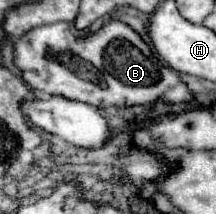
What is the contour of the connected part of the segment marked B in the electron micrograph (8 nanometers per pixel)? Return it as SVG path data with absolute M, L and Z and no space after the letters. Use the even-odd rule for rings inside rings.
M114 20L114 30L110 30L110 26L106 24L96 32L96 48L82 48L82 42L84 40L76 40L72 36L68 22L54 22L30 28L16 42L16 66L22 70L24 80L42 82L44 94L70 98L100 108L122 108L134 104L150 104L156 100L162 100L164 104L188 104L196 100L194 94L186 88L186 84L180 80L180 74L170 66L164 66L158 56L154 58L150 46L136 30L132 30L132 26Z

